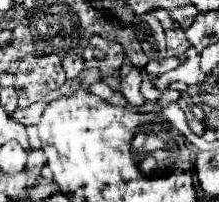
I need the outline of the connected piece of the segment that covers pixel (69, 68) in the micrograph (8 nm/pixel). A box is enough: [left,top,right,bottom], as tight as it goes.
[62,54,84,78]

